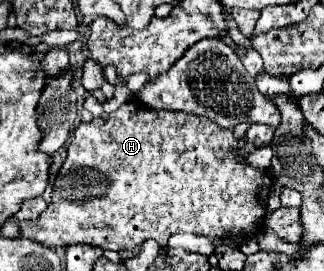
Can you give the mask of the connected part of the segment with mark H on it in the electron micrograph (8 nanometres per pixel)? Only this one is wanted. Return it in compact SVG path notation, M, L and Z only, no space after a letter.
M130 100L110 116L78 124L68 146L68 158L56 176L52 202L38 220L18 222L22 236L52 248L90 244L104 250L138 248L148 238L164 248L176 232L194 232L208 238L254 236L266 216L272 176L268 169L258 170L242 160L248 152L246 146L250 146L246 136L236 140L232 128L218 128L206 116L154 110Z

